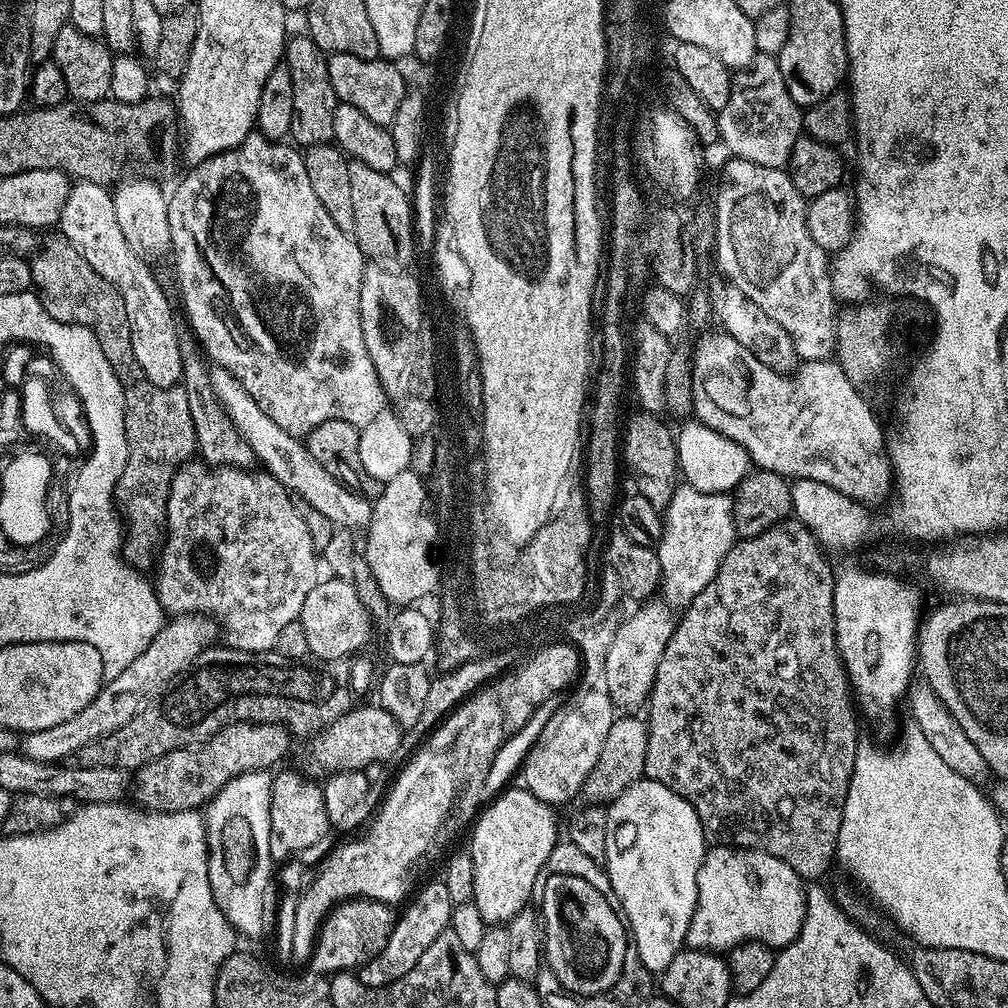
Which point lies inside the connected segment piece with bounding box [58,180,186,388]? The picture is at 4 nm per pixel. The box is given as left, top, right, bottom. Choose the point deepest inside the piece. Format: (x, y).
(88, 221)

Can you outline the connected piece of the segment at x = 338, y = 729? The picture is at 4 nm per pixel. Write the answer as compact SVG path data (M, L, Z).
M372 704L366 705L365 708L353 706L347 714L339 716L333 724L326 726L307 741L307 775L324 778L334 772L363 770L371 763L391 761L391 756L401 751L402 729L399 722L386 709Z

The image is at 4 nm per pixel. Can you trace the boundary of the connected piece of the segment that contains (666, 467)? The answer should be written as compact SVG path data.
M636 410L629 420L627 417L622 428L622 460L627 471L628 468L632 471L632 480L636 483L635 491L639 496L647 498L655 508L667 508L681 479L680 459L673 429L668 429L653 413Z

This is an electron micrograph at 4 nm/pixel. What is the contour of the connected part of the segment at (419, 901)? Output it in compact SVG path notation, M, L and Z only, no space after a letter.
M443 882L426 885L412 901L410 900L407 901L408 909L397 915L393 933L390 934L389 941L382 947L381 952L359 969L360 981L366 986L381 988L402 978L402 974L410 974L410 970L414 970L418 958L422 958L422 954L426 954L426 950L434 942L434 938L438 938L438 934L449 931L454 905L450 898L450 890L446 890Z

